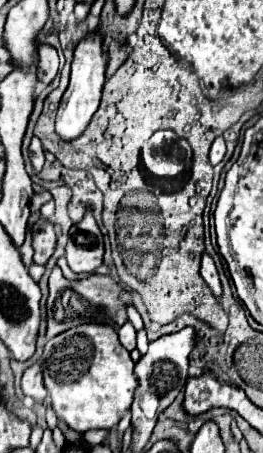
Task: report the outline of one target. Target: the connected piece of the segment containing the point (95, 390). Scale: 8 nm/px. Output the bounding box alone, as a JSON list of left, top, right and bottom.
[42,322,138,432]

